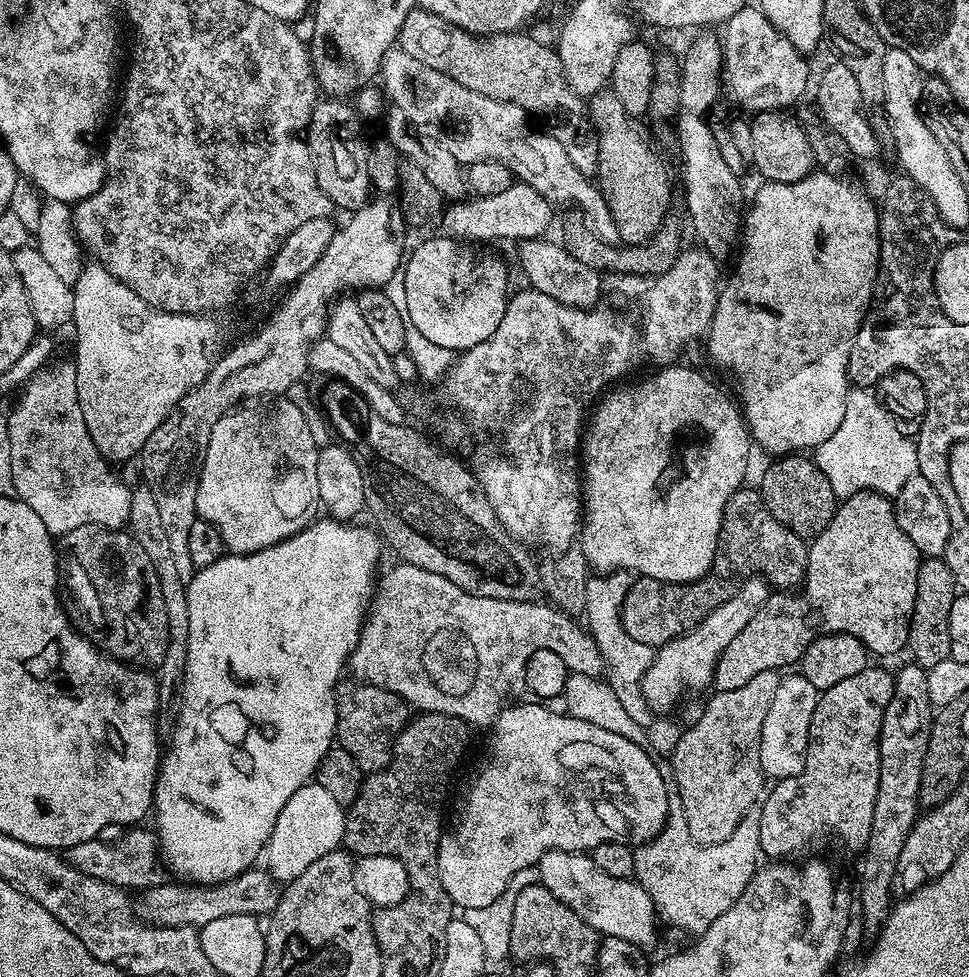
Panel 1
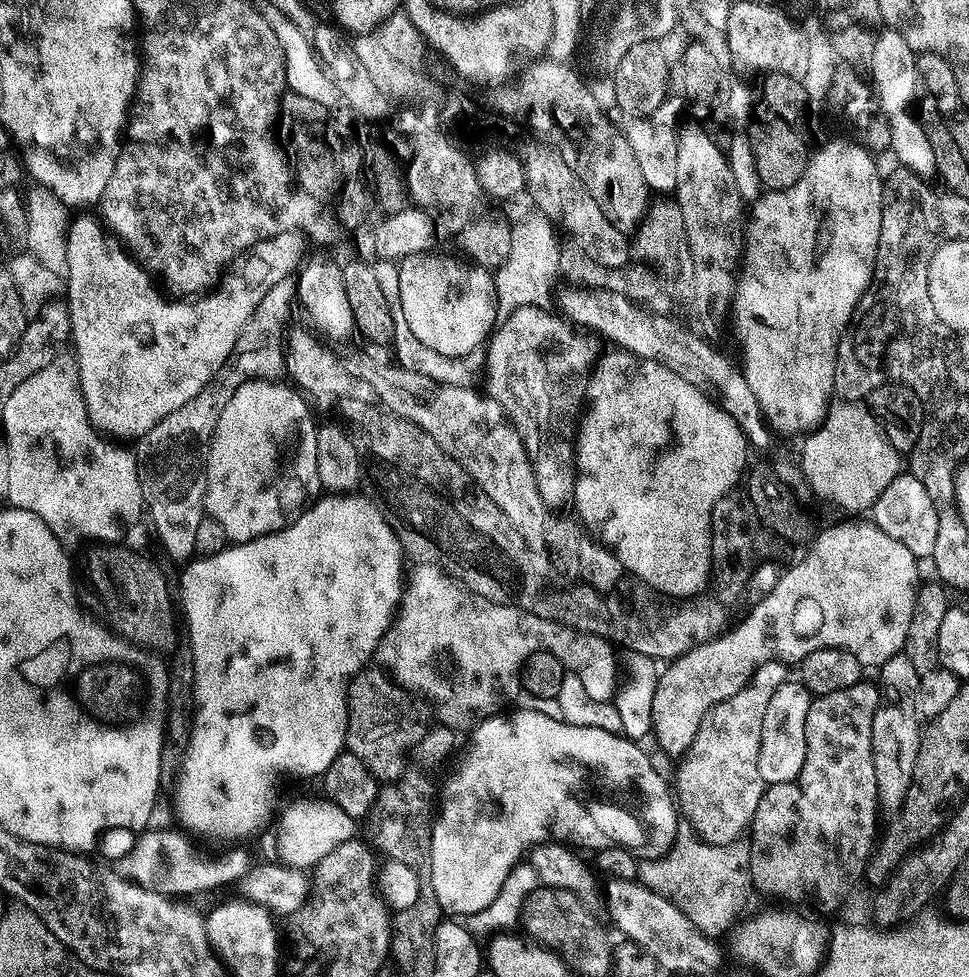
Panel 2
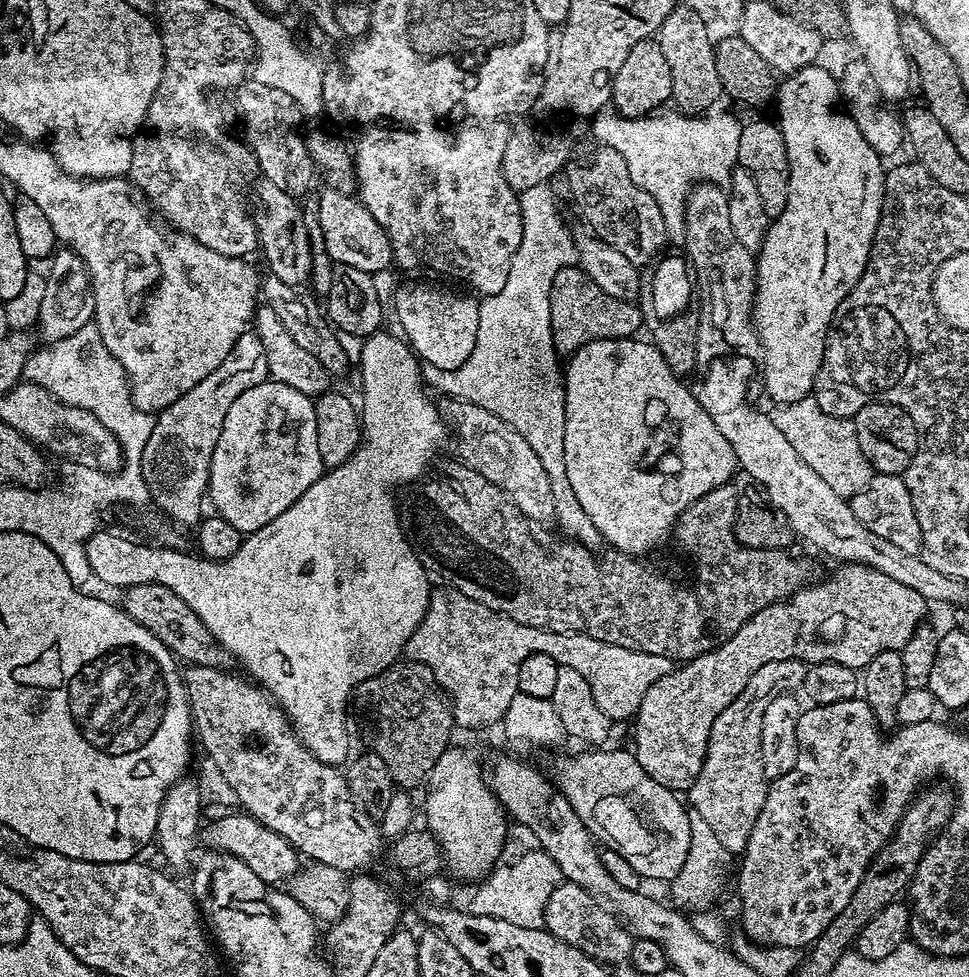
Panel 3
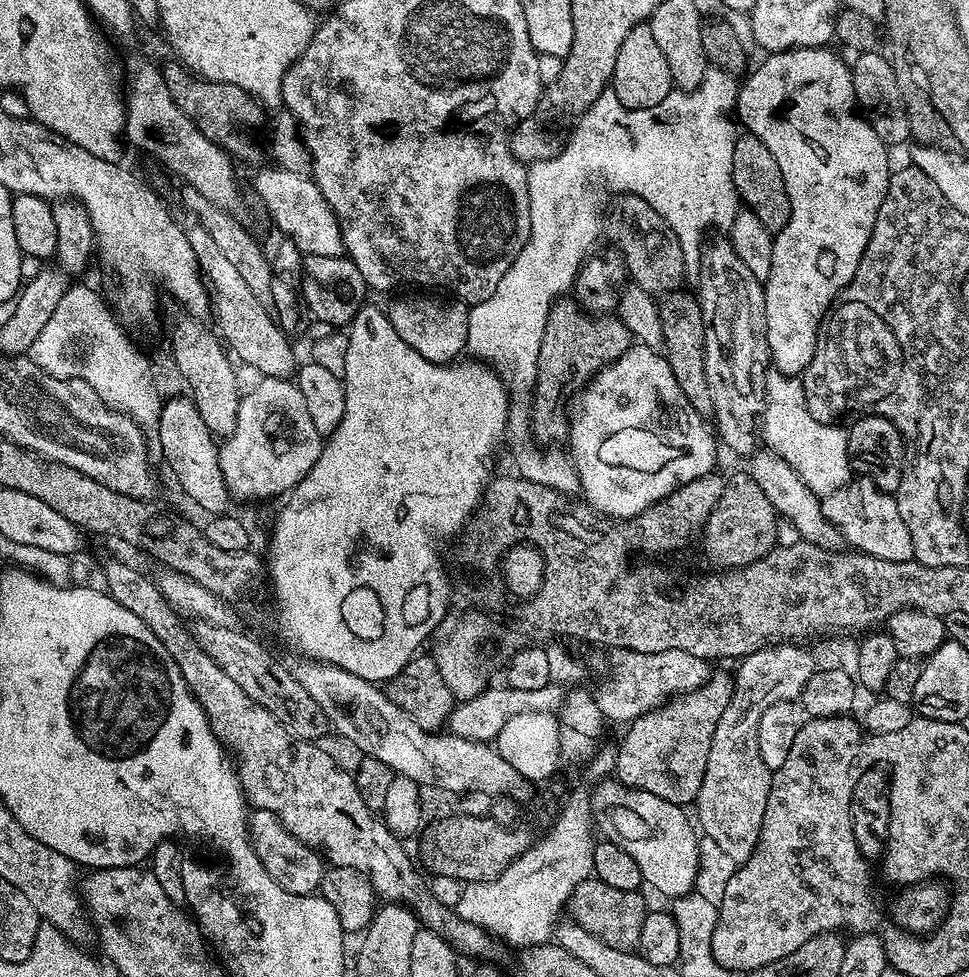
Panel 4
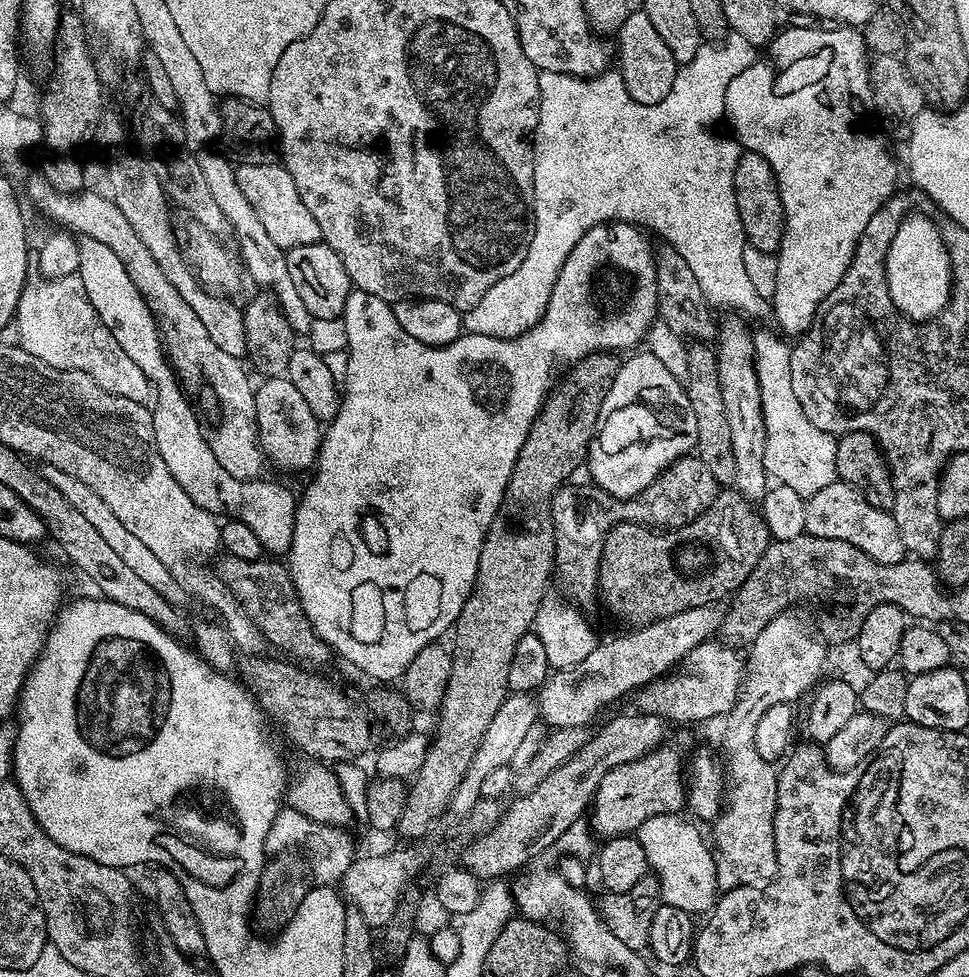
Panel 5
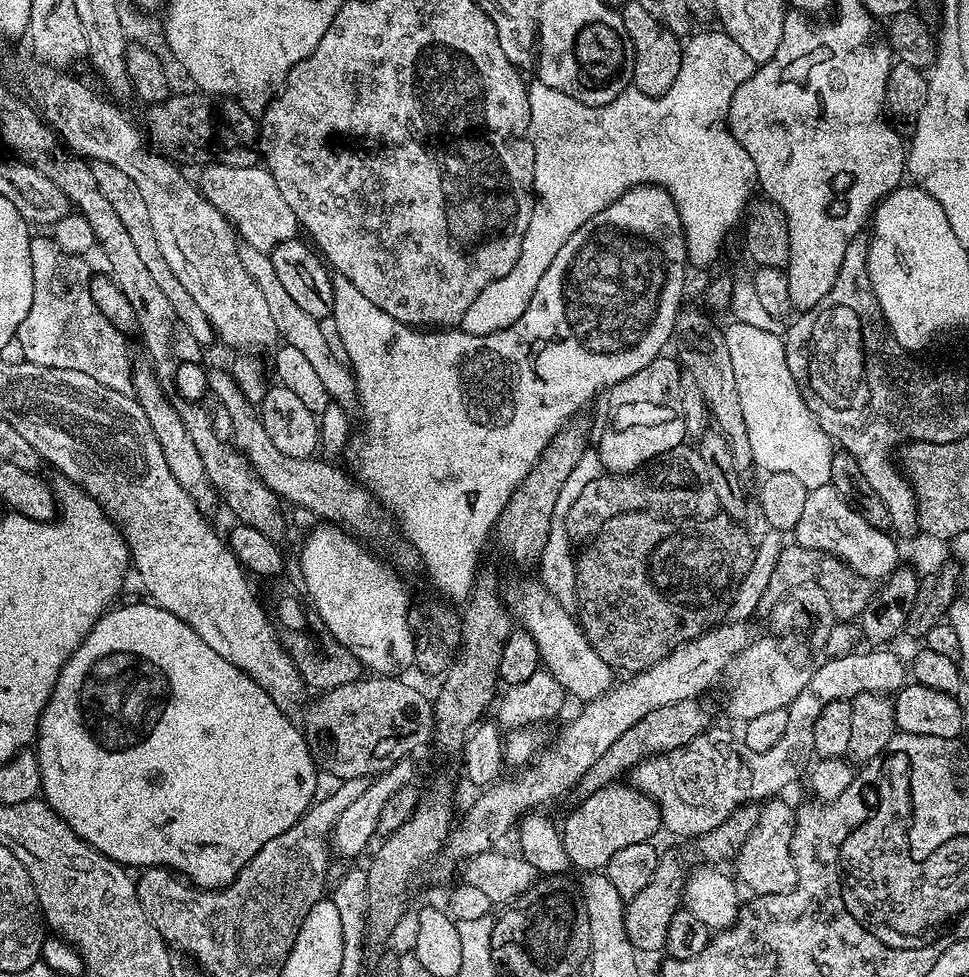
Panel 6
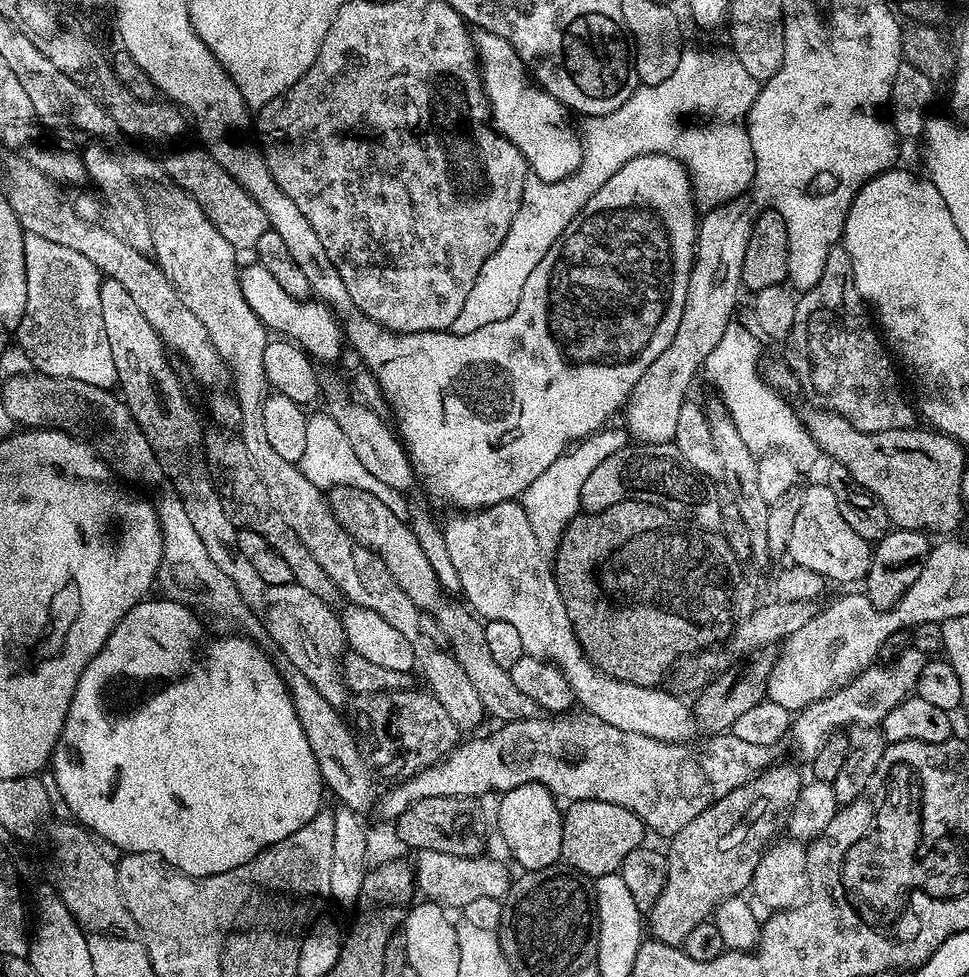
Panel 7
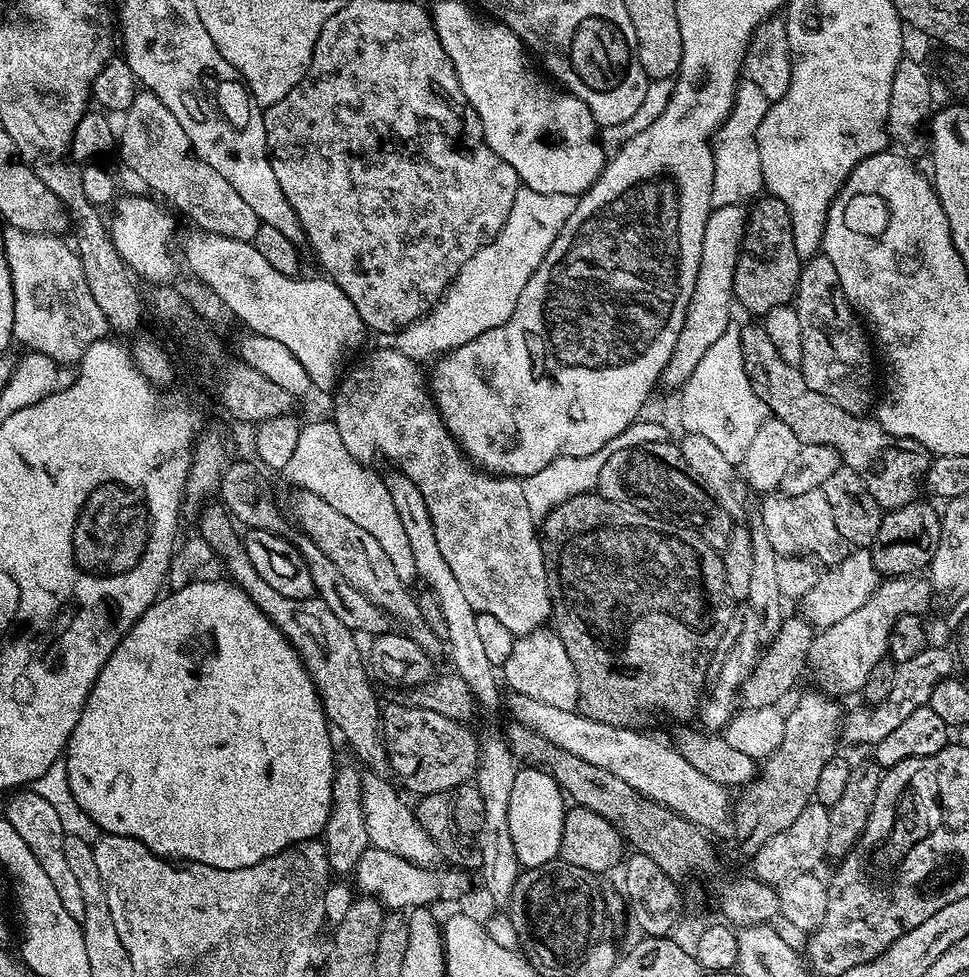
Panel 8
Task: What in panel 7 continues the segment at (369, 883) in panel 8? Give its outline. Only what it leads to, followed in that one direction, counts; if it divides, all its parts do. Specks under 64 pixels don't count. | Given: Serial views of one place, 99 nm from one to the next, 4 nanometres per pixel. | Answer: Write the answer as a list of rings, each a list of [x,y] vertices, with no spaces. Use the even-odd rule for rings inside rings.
[[[419,850],[415,853],[414,875],[419,895],[425,901],[433,901],[445,909],[461,910],[468,902],[477,901],[478,898],[503,897],[510,887],[510,875],[496,860],[491,860],[488,854],[479,856],[455,856],[442,854],[438,850]]]

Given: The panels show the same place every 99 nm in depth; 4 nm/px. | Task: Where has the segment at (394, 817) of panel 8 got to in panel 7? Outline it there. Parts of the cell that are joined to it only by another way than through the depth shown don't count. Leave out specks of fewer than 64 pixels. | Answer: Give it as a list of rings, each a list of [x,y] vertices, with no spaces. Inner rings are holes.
[[[281,663],[278,671],[288,688],[298,722],[302,724],[302,730],[306,734],[306,742],[310,742],[310,750],[314,750],[320,779],[324,781],[327,791],[331,795],[333,792],[340,799],[339,803],[349,808],[351,812],[364,814],[375,800],[377,803],[378,792],[376,796],[376,784],[372,781],[373,773],[365,765],[364,755],[356,743],[353,729],[345,719],[343,722],[340,718],[341,713],[324,701],[322,694],[318,694],[318,690],[310,686],[308,679],[294,665]]]

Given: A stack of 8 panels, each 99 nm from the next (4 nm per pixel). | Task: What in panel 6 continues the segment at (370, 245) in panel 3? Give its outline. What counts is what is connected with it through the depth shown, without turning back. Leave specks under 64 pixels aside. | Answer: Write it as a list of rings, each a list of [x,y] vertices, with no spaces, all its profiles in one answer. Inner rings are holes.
[[[213,162],[203,165],[199,172],[200,193],[226,217],[243,243],[254,246],[254,250],[271,253],[282,242],[297,239],[298,225],[294,210],[290,210],[286,198],[282,198],[267,168],[226,166]]]

